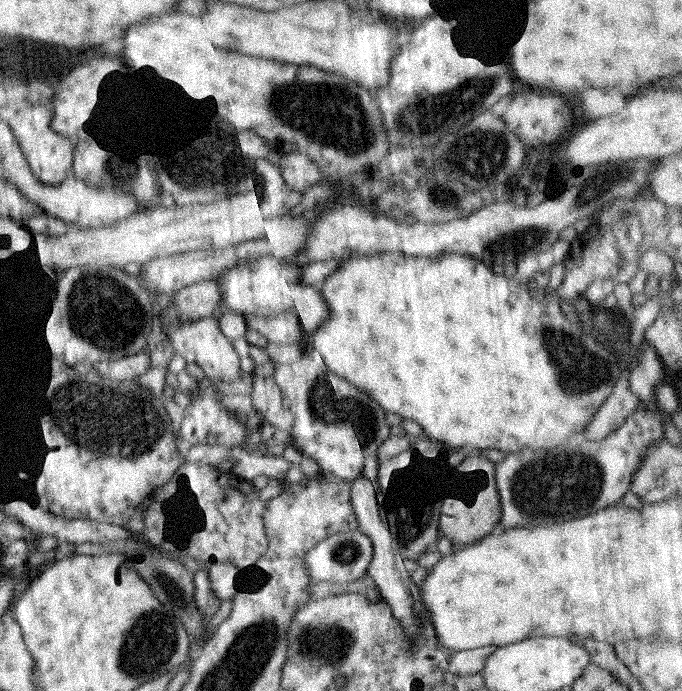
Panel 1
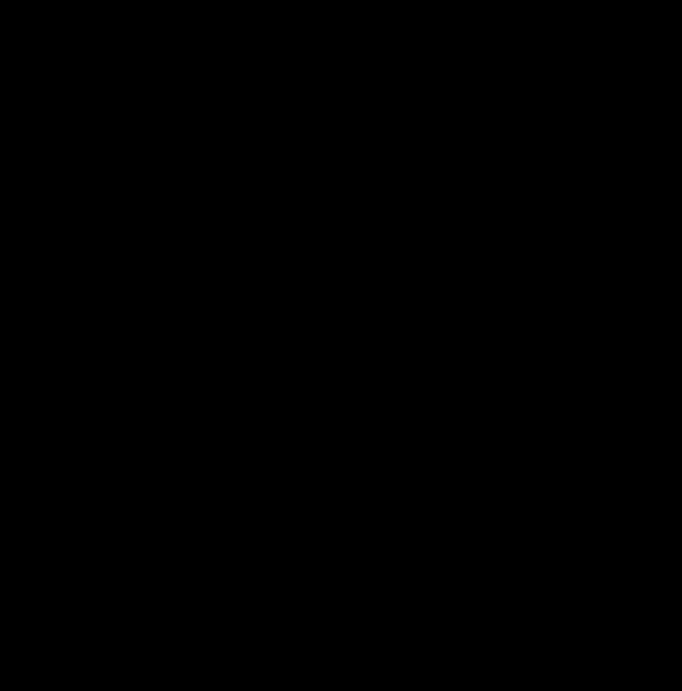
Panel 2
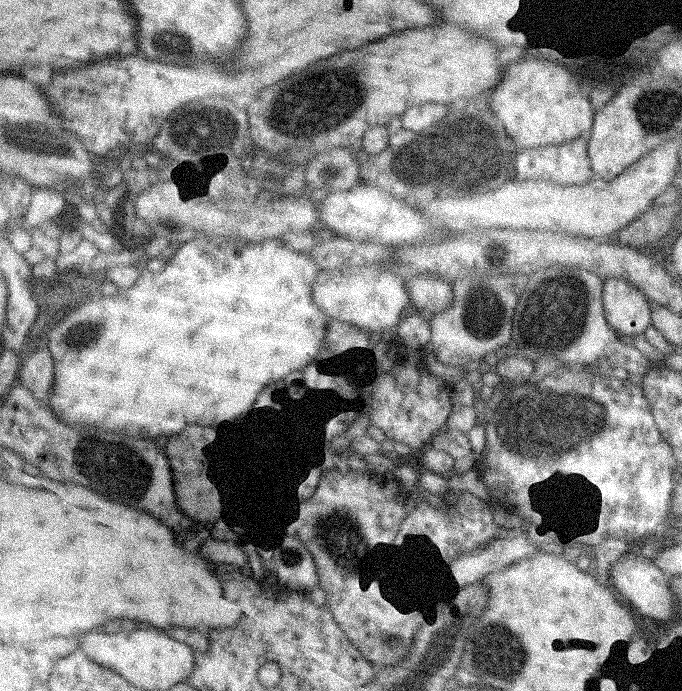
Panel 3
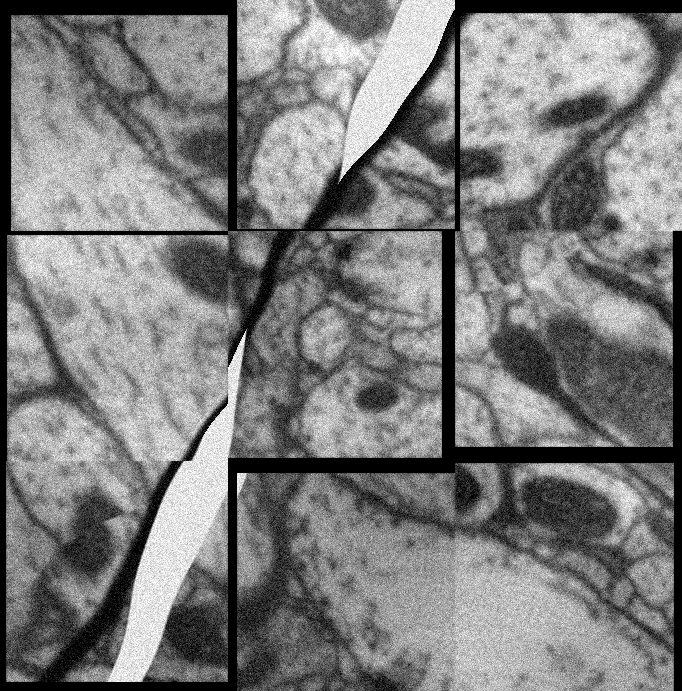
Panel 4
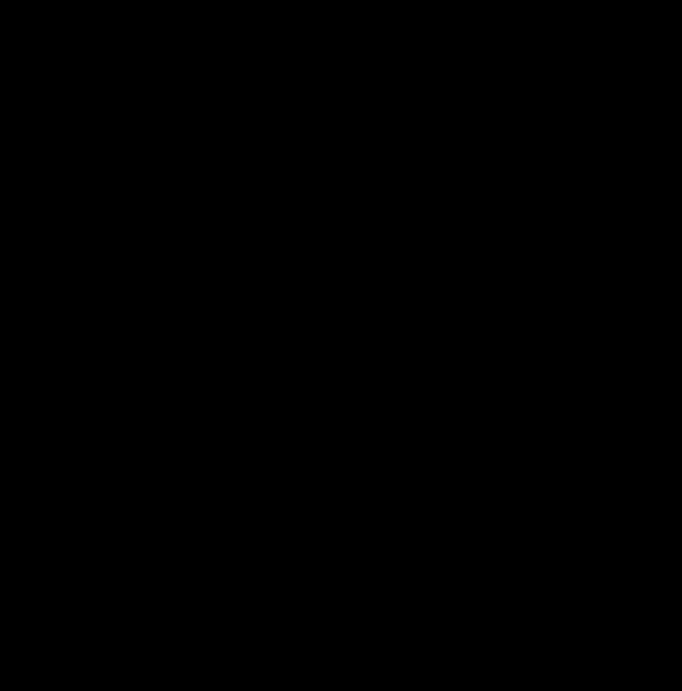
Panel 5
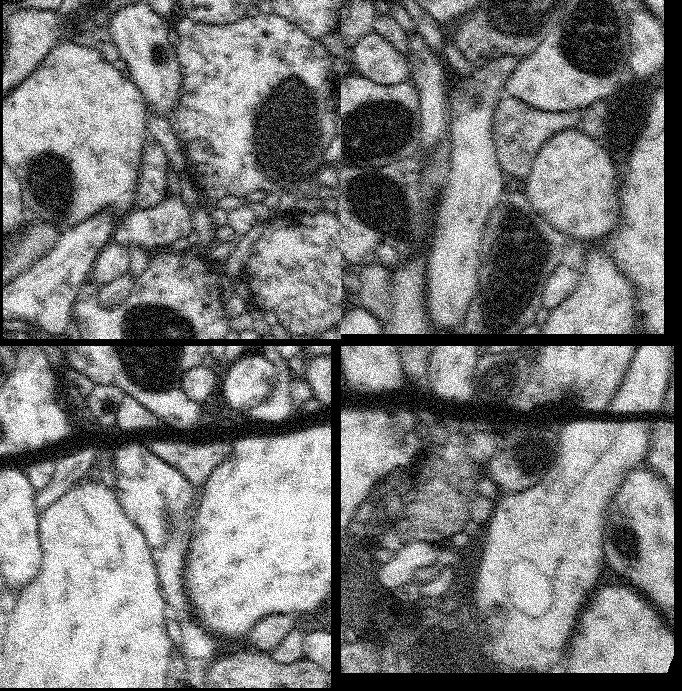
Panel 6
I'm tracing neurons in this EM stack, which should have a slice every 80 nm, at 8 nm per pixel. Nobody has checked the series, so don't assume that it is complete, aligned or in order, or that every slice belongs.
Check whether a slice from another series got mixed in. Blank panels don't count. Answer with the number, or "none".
4

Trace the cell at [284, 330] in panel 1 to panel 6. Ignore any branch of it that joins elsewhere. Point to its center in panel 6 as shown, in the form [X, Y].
[321, 374]

